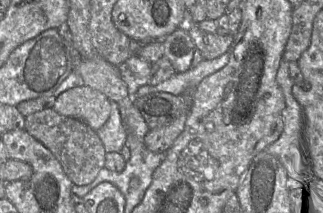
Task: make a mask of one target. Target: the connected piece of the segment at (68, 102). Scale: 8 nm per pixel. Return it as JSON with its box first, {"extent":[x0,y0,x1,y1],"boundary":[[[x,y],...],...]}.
{"extent":[52,85,111,131],"boundary":[[[79,85],[56,97],[52,108],[57,113],[78,119],[98,131],[109,119],[111,101],[103,93]]]}

